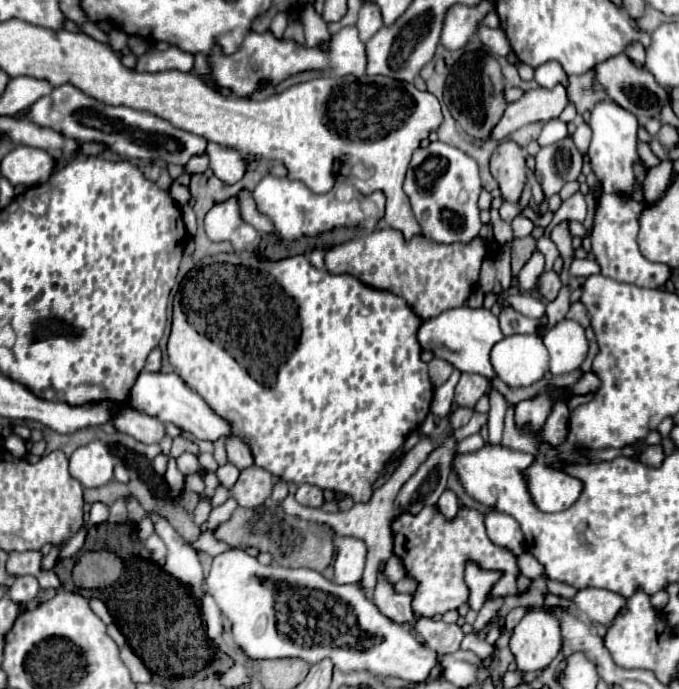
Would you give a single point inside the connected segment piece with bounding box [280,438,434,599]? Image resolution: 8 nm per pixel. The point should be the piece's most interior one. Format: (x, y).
(370, 522)

